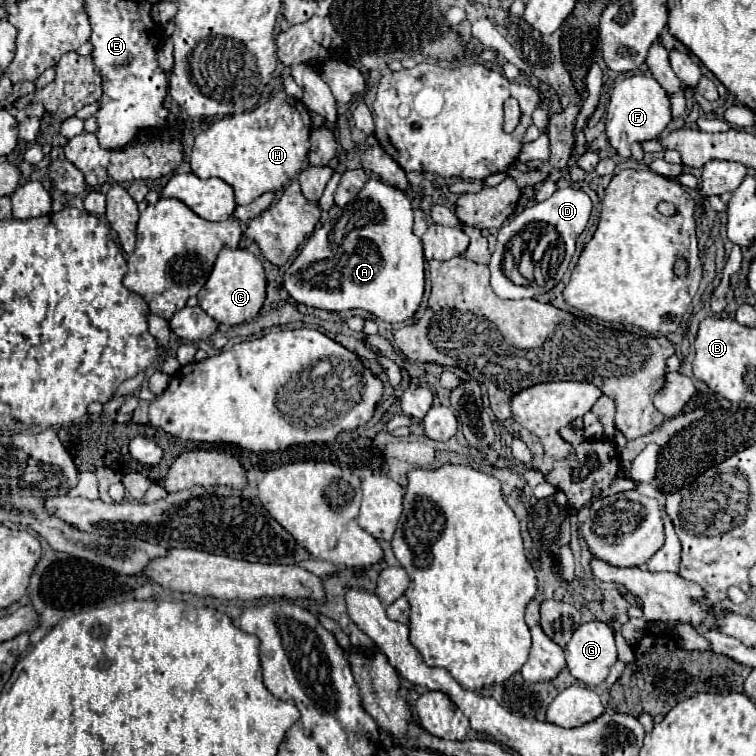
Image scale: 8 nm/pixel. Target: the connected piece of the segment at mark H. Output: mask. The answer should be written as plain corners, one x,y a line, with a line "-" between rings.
279,92
269,102
257,106
255,110
221,118
215,124
211,124
205,132
201,132
193,144
191,172
199,178
215,176
225,180
235,192
235,204
247,206
265,192
279,192
305,168
305,158
309,152
309,132
309,110
305,110
301,100
289,98
285,92

